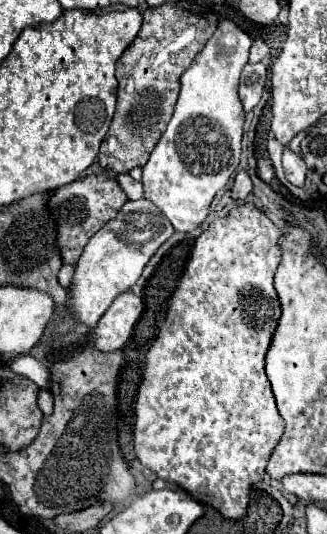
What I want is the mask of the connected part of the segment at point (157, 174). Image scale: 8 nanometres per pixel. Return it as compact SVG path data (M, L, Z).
M221 20L215 34L209 38L205 48L195 56L191 66L181 76L181 94L173 112L167 130L151 152L149 162L143 166L143 186L145 198L151 200L173 224L177 232L195 230L209 214L209 206L215 194L229 182L231 174L237 170L241 156L241 138L243 138L243 120L245 112L241 110L241 100L237 96L239 76L243 66L249 60L249 48L253 40L231 20Z

